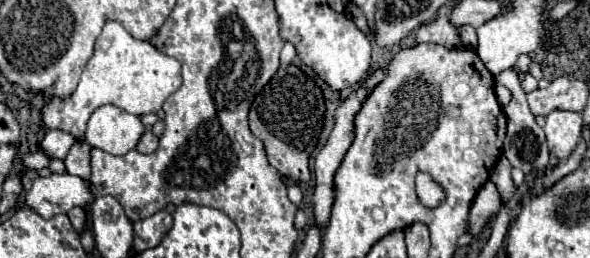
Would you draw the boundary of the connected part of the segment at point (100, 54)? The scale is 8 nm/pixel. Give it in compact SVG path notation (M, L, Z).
M108 21L96 39L96 51L86 63L78 89L72 93L70 99L62 103L62 99L50 99L42 109L42 123L44 129L64 129L70 131L76 139L84 137L86 121L90 113L100 105L116 105L132 115L142 113L156 113L162 103L180 89L182 85L182 65L168 57L166 53L158 51L148 39L132 37L122 23Z

